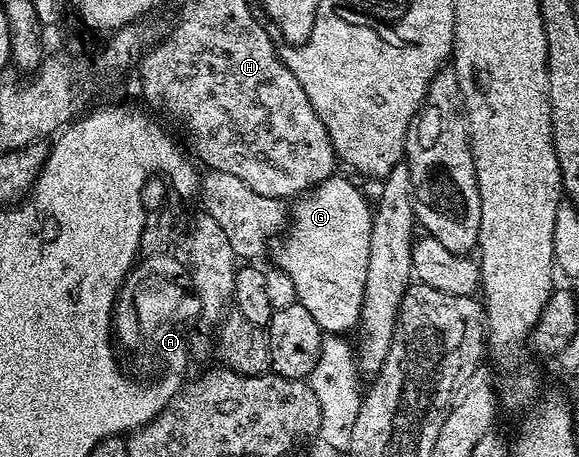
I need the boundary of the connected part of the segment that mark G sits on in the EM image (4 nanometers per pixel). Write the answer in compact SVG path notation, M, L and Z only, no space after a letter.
M334 174L327 177L322 184L316 184L301 193L292 204L291 227L284 233L285 241L274 250L273 260L285 271L286 278L293 283L293 288L297 291L296 299L310 312L311 318L315 318L322 333L352 333L361 322L363 286L367 286L367 258L371 254L373 225L373 208L370 201L369 204L365 201L364 194L351 181L344 180L340 174Z

